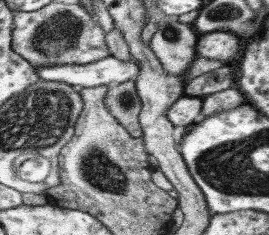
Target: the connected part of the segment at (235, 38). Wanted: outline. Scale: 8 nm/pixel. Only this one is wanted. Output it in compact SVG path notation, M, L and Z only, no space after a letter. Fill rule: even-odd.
M214 31L198 35L196 55L199 58L216 59L228 63L239 51L240 35L226 31Z

